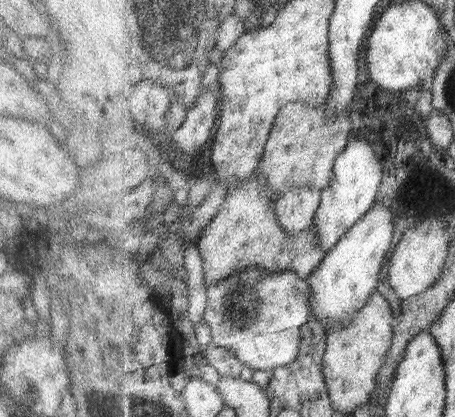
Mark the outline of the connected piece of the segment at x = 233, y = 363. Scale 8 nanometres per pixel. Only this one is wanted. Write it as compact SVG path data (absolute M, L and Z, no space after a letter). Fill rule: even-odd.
M213 343L202 349L200 355L216 369L221 378L234 376L251 381L252 374L256 371L254 368L242 364L234 352L227 348L215 346Z

